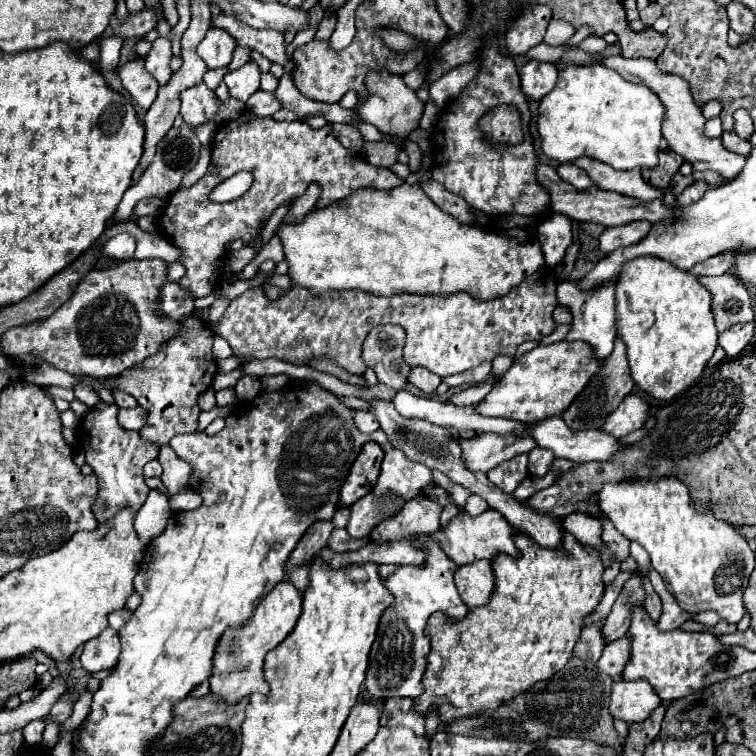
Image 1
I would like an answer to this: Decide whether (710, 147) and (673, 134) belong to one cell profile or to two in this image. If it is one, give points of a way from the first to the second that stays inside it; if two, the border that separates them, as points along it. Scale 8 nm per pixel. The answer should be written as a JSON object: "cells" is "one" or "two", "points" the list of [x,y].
{"cells":"one","points":[[692,139]]}

